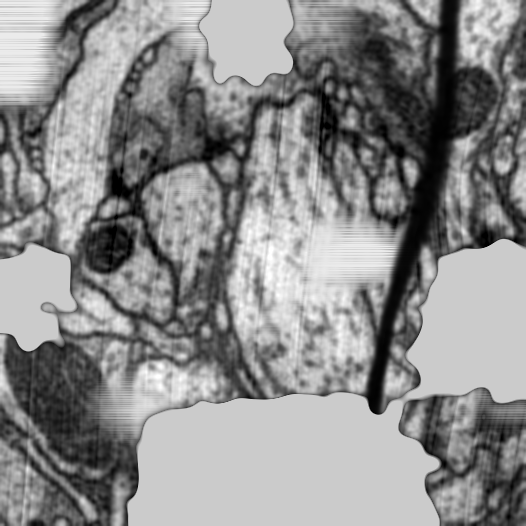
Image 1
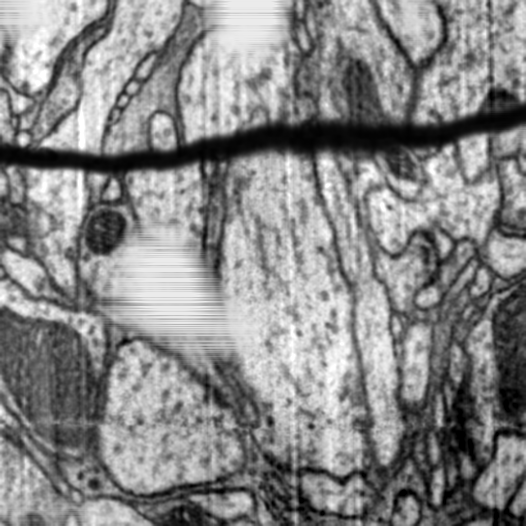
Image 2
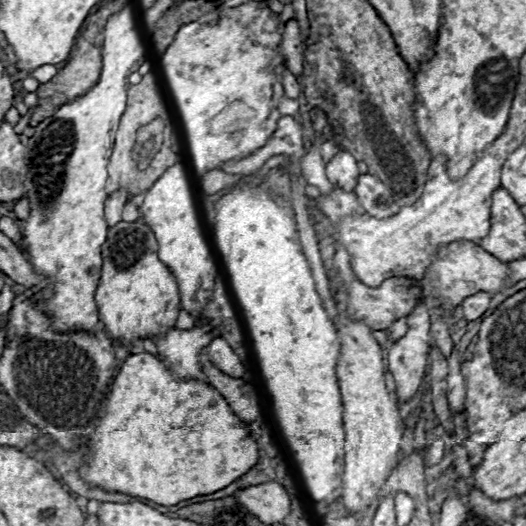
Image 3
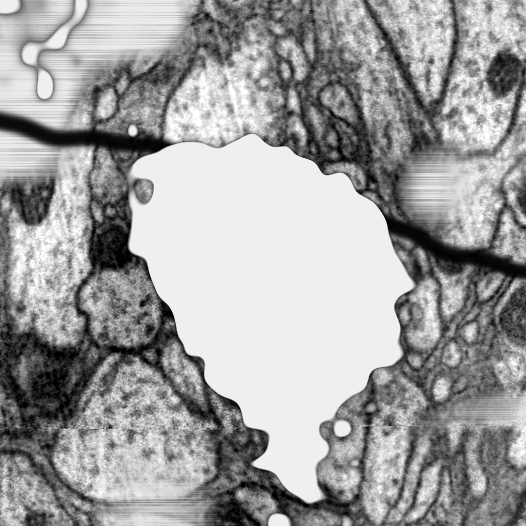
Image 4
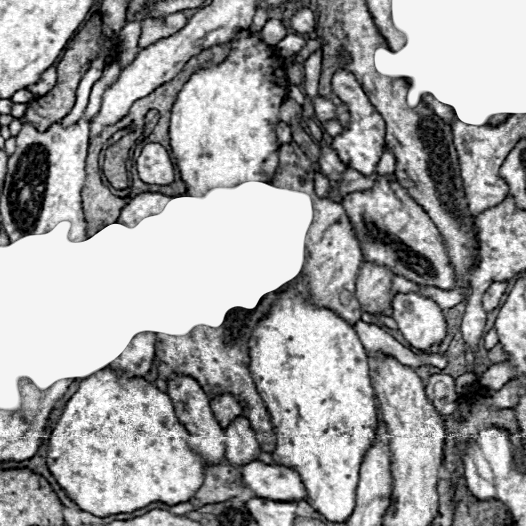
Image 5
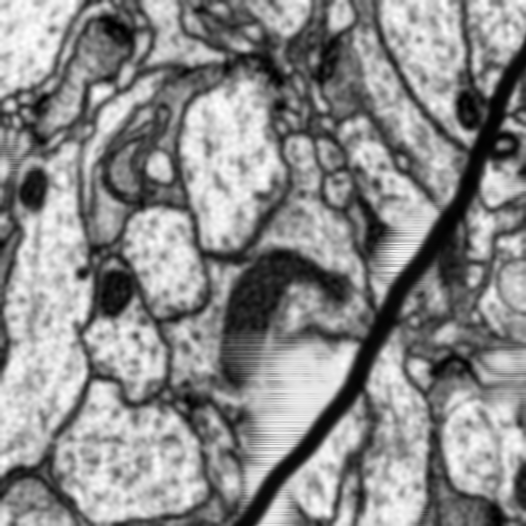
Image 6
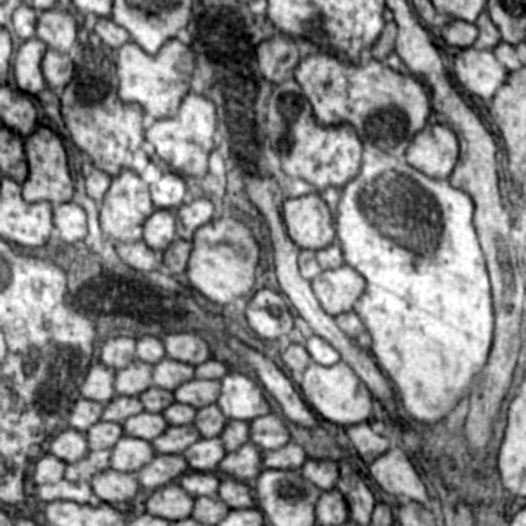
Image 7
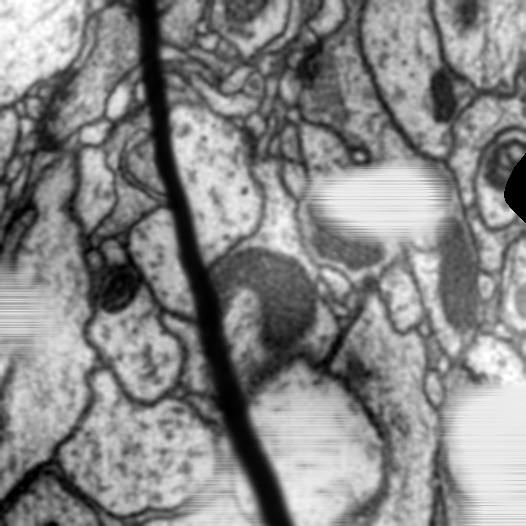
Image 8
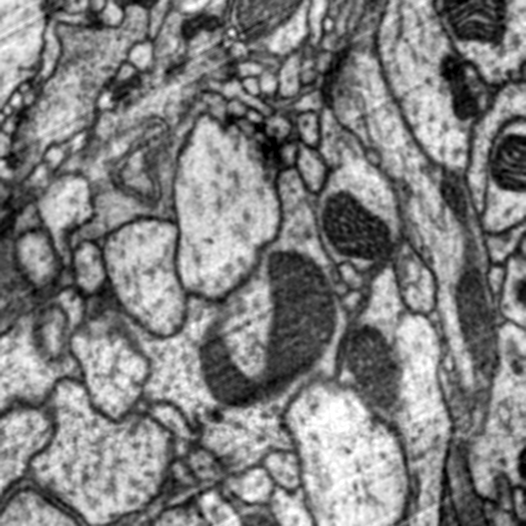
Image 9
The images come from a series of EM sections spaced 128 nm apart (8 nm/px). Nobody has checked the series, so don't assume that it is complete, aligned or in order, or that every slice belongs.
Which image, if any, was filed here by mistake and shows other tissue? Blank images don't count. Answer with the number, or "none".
7

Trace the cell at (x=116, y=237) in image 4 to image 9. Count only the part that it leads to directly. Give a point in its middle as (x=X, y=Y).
(x=113, y=372)

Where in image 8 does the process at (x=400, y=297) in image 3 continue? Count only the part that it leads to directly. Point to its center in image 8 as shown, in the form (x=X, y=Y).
(x=341, y=287)

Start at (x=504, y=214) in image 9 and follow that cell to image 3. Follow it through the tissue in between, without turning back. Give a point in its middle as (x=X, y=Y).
(x=521, y=176)

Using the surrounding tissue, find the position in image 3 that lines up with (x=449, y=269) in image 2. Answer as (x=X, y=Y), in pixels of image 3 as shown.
(x=441, y=295)

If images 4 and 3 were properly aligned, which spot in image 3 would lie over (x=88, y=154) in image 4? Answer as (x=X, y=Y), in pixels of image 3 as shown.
(x=102, y=168)

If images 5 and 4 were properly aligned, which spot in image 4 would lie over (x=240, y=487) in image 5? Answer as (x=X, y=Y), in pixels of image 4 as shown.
(x=242, y=481)

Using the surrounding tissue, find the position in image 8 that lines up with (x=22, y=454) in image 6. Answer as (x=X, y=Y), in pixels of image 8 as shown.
(x=33, y=445)

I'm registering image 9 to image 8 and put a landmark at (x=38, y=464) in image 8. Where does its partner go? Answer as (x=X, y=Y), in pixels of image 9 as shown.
(x=19, y=469)

